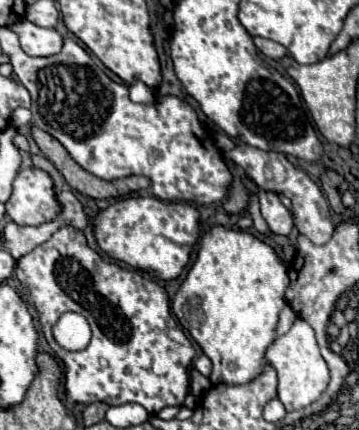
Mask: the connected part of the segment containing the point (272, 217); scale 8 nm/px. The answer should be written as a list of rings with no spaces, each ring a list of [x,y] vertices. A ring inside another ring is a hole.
[[[259,190],[259,206],[261,206],[261,214],[265,218],[265,222],[269,224],[273,234],[279,236],[289,236],[291,228],[293,228],[293,218],[289,214],[289,210],[281,204],[279,196],[275,192],[265,192]]]

